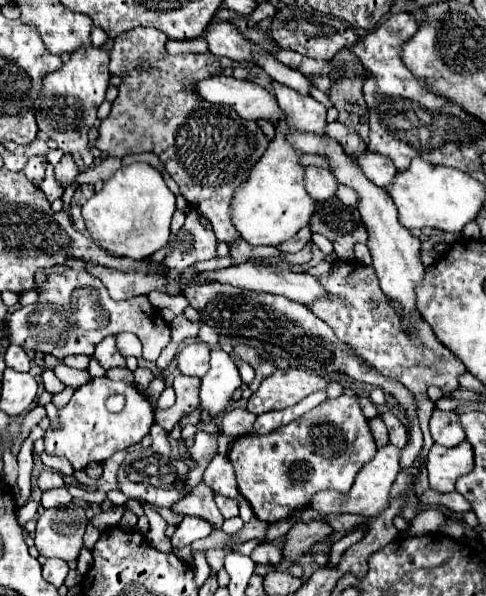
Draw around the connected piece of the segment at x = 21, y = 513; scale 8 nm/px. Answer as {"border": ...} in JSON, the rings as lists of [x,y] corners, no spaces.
{"border":[[[29,501],[25,506],[21,507],[17,512],[17,521],[20,526],[24,526],[29,520],[33,519],[37,513],[40,503]]]}

